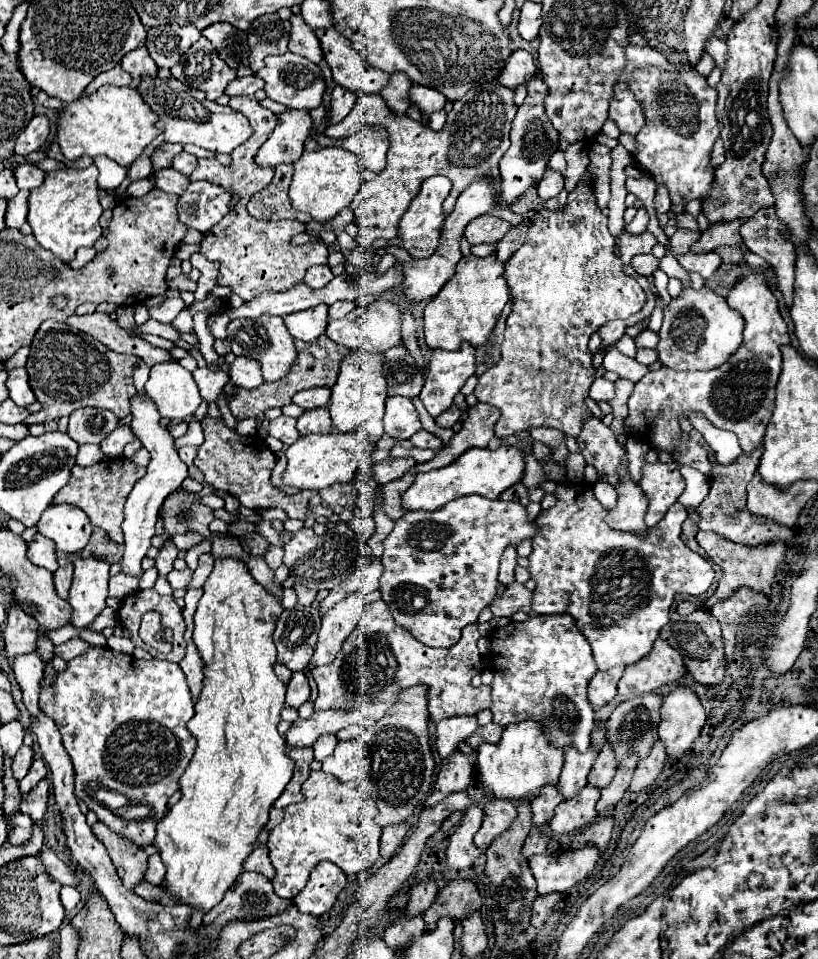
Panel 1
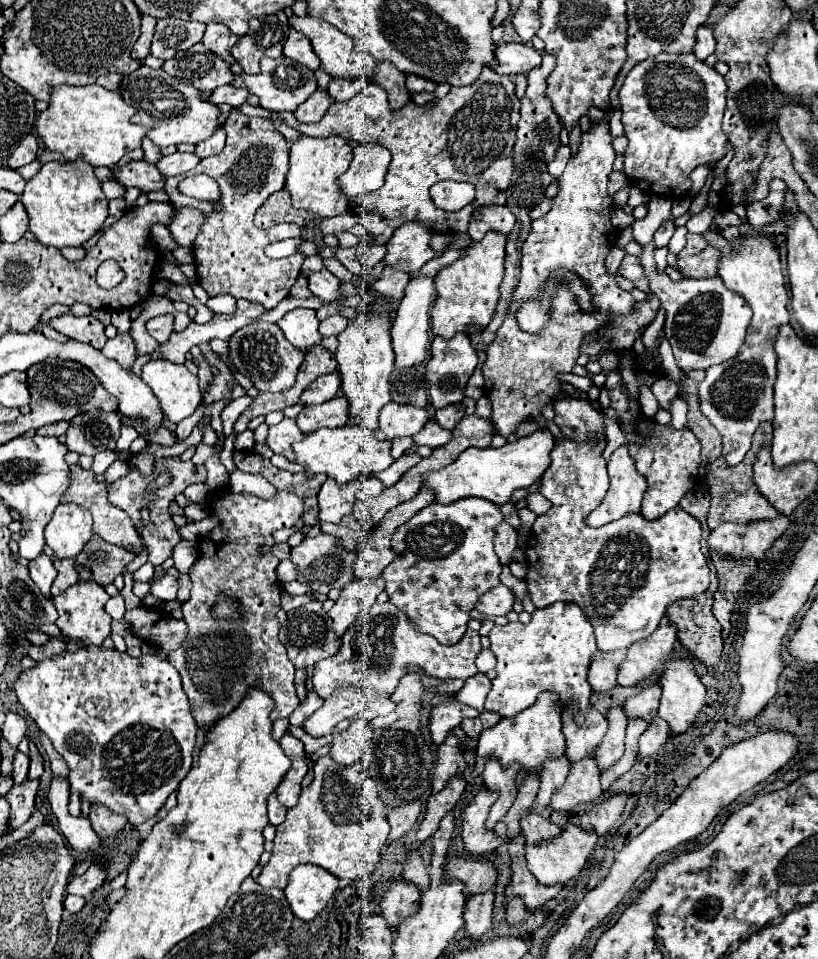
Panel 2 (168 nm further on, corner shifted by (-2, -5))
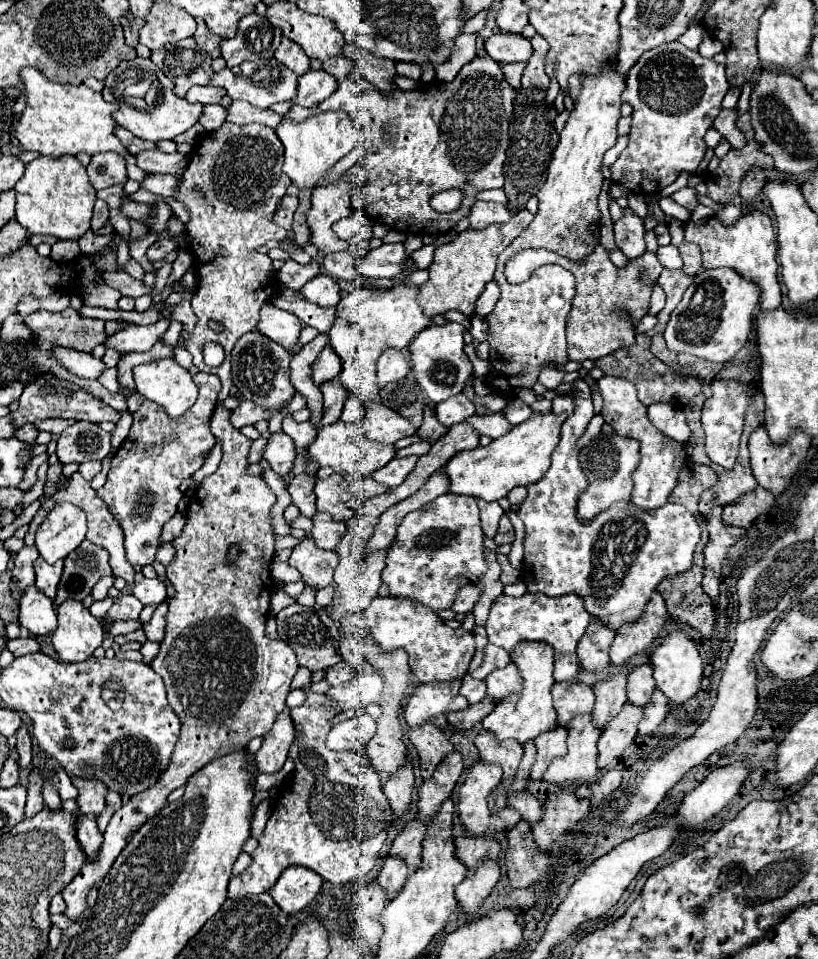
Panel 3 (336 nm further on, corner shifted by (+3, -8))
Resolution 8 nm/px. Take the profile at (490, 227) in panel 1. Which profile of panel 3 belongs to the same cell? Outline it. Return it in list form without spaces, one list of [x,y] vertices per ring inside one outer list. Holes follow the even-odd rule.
[[[475,202],[471,206],[471,226],[473,228],[485,228],[489,224],[497,222],[507,222],[511,218],[511,212],[497,202]]]

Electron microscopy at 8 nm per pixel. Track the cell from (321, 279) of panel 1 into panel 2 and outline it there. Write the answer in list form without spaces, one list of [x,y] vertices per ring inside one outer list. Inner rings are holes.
[[[318,271],[318,273],[310,273],[308,277],[308,287],[312,291],[314,297],[322,299],[322,301],[334,301],[338,297],[338,285],[340,279],[334,277],[330,271]]]

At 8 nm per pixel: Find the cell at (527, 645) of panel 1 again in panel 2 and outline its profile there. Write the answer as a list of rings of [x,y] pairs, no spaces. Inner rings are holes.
[[[554,603],[550,607],[536,609],[528,625],[496,625],[488,637],[498,663],[484,709],[510,719],[528,709],[540,693],[552,691],[558,695],[560,713],[572,711],[576,725],[584,725],[584,715],[590,709],[592,695],[588,683],[588,663],[592,663],[592,655],[596,653],[596,641],[592,625],[576,603]]]

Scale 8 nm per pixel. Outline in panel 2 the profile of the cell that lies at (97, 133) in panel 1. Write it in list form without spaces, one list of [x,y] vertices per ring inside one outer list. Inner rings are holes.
[[[60,85],[52,89],[50,107],[36,119],[38,137],[50,151],[58,151],[66,161],[82,157],[94,167],[114,167],[126,153],[138,149],[148,135],[142,125],[134,125],[132,117],[136,109],[120,99],[118,91],[110,91],[100,85],[68,87]]]

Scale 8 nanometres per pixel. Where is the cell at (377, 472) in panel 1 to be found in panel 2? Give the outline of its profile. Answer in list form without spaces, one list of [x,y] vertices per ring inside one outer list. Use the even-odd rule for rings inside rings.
[[[406,453],[406,455],[402,455],[400,459],[396,459],[386,471],[382,471],[380,475],[376,475],[382,483],[384,483],[384,487],[392,487],[410,467],[414,467],[418,461],[420,461],[422,457],[418,455],[418,453]]]

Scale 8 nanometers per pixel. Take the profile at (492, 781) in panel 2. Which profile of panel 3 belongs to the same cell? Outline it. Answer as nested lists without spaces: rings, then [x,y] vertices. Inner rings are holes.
[[[479,730],[475,738],[475,746],[479,748],[481,760],[501,764],[503,768],[501,786],[509,788],[523,756],[523,748],[519,746],[519,742],[495,742],[495,734],[487,734],[487,730]]]

